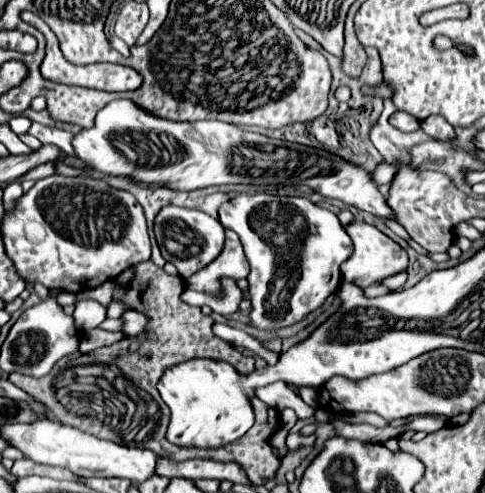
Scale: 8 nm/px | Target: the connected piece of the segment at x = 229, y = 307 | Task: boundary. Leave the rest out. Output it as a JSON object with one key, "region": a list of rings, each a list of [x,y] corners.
{"region":[[[223,277],[221,279],[221,287],[225,291],[225,295],[221,299],[213,299],[211,295],[201,295],[205,299],[205,305],[209,305],[213,309],[213,313],[219,313],[219,315],[231,315],[239,309],[239,303],[243,299],[243,293],[241,289],[237,287],[237,283],[229,277]]]}

